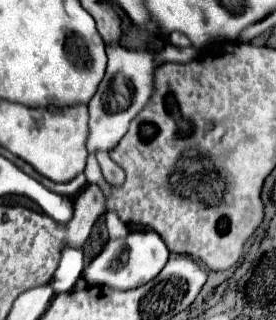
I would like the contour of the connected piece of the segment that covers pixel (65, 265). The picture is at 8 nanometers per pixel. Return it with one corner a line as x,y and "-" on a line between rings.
65,249
61,255
59,269
51,279
51,287
55,289
55,293
69,291
75,285
75,281
81,277
81,273
83,273
83,251

